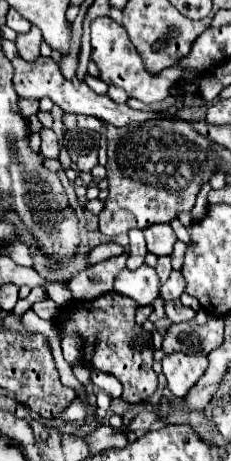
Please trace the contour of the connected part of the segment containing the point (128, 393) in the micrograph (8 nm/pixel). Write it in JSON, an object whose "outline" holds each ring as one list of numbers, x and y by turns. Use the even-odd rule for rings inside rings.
{"outline":[[104,293,96,299,88,301,70,301,62,307,58,319,54,321,60,339,66,335,80,335,82,337,82,363,90,369,98,369,104,373,114,375,122,383,122,399,128,403,142,403,150,395,154,395,158,387,158,375,152,371,152,337,134,321,134,313,138,303,120,293],[138,333,138,335,136,335],[96,359,96,363,94,363]]}

